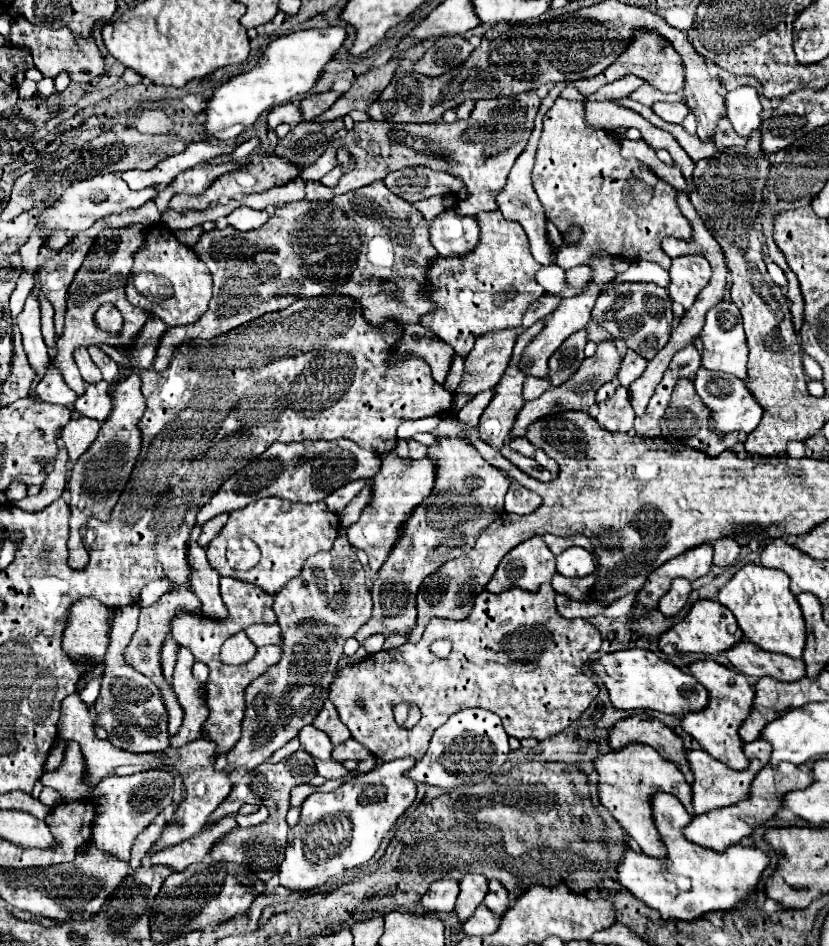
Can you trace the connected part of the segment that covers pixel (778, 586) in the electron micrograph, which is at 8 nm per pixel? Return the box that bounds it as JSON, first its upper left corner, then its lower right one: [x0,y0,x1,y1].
[716,564,806,658]

